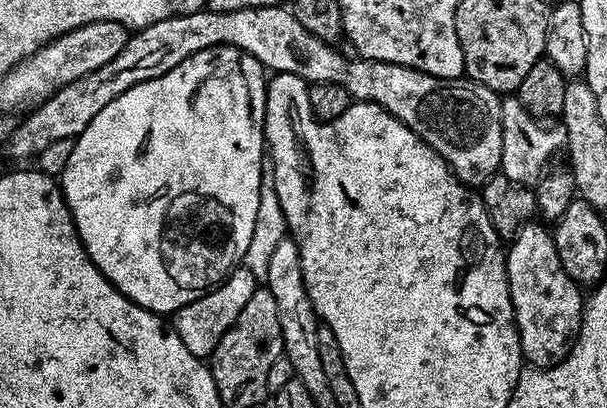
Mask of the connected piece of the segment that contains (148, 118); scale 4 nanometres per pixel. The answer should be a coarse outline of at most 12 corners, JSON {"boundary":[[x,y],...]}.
{"boundary":[[212,46],[83,128],[90,260],[172,316],[242,265],[266,71]]}

